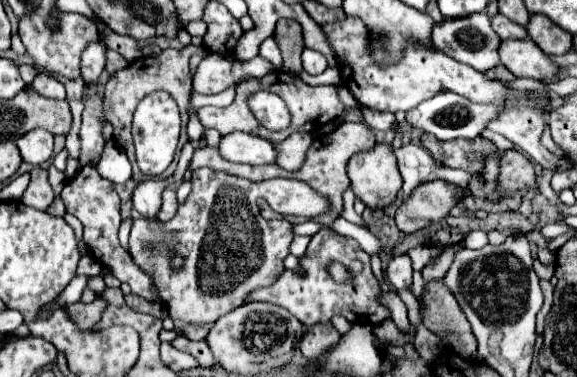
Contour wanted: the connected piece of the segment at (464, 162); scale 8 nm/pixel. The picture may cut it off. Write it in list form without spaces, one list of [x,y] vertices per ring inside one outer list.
[[[425,134],[421,138],[421,144],[427,150],[435,150],[435,156],[441,156],[441,164],[449,168],[461,168],[471,174],[479,174],[485,166],[485,162],[469,162],[469,152],[485,152],[485,158],[493,156],[497,152],[497,146],[489,140],[475,138],[475,140],[449,140],[441,142],[431,134]]]

